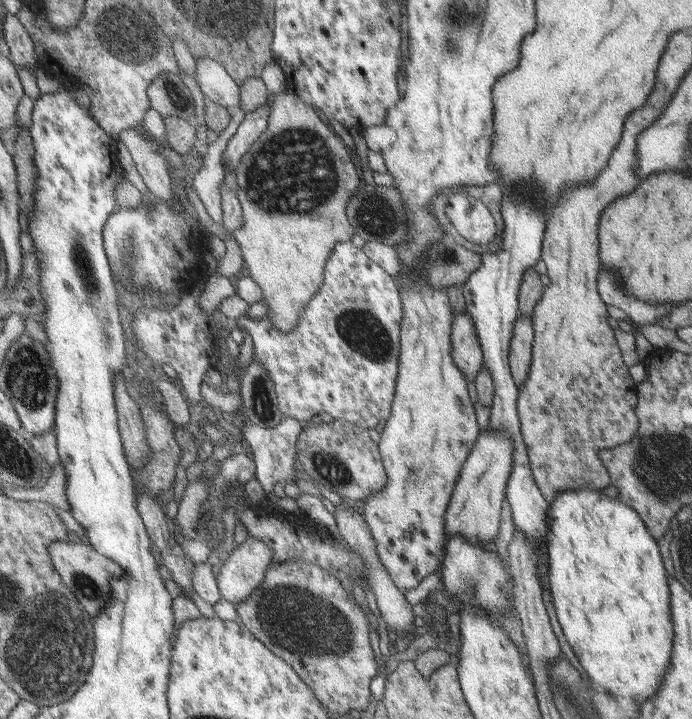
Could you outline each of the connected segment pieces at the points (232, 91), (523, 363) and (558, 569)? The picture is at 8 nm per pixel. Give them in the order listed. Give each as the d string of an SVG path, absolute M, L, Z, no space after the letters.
M208 56L195 59L195 75L204 97L240 113L242 87L220 61Z
M518 317L514 322L513 341L510 344L510 375L514 384L520 389L526 381L532 357L532 324L531 318Z
M585 488L558 491L548 505L545 540L549 560L548 592L559 628L581 664L581 670L613 696L629 696L643 702L659 690L669 668L674 632L669 612L670 590L667 590L659 550L639 513L621 498L605 498L600 494L600 491L587 492Z

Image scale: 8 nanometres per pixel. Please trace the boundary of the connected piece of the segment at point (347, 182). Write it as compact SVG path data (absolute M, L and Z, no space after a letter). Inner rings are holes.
M287 88L274 95L266 128L260 132L257 140L247 150L247 154L243 157L243 162L236 172L236 178L237 194L244 210L244 227L236 230L233 235L242 249L247 272L245 274L248 274L253 282L259 286L262 299L265 299L270 310L268 314L259 318L243 317L238 320L237 327L246 329L253 343L253 359L257 359L266 368L273 381L278 411L283 417L291 417L305 424L309 423L311 416L326 412L333 420L344 420L367 430L375 428L375 424L379 420L386 421L390 415L390 404L395 392L394 386L397 376L402 308L394 278L371 261L362 249L356 248L350 242L341 242L341 240L349 240L353 234L353 228L345 218L345 200L349 200L349 196L355 192L355 184L359 182L359 176L355 172L355 164L351 162L351 154L343 146L343 142L331 134L329 124L319 118L319 114L310 105L307 105Z

